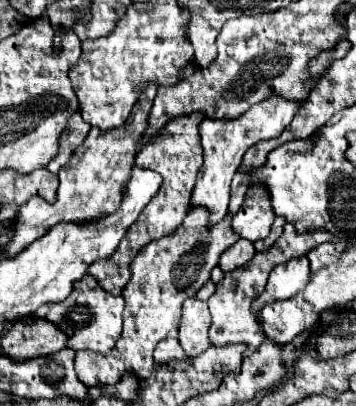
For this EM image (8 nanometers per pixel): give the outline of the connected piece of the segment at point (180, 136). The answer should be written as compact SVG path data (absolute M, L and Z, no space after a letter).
M202 112L176 116L176 120L172 120L172 124L164 126L164 132L160 132L160 136L156 136L156 140L150 140L148 144L144 144L144 148L140 148L140 152L136 154L136 166L160 172L162 184L160 184L160 192L148 202L148 206L138 216L136 224L130 226L130 230L126 232L126 238L122 238L122 242L114 254L114 262L118 262L118 266L116 266L118 272L116 274L112 272L114 278L108 272L108 278L104 278L104 282L102 282L106 292L118 294L126 286L128 278L124 278L124 276L128 276L128 268L130 268L130 266L126 266L126 262L128 262L126 258L136 256L136 252L140 248L144 248L148 242L158 240L158 238L166 236L168 232L174 232L182 224L182 220L190 208L190 192L196 184L196 174L202 166L202 148L200 148L200 134L198 134L198 124L202 120L204 120Z

